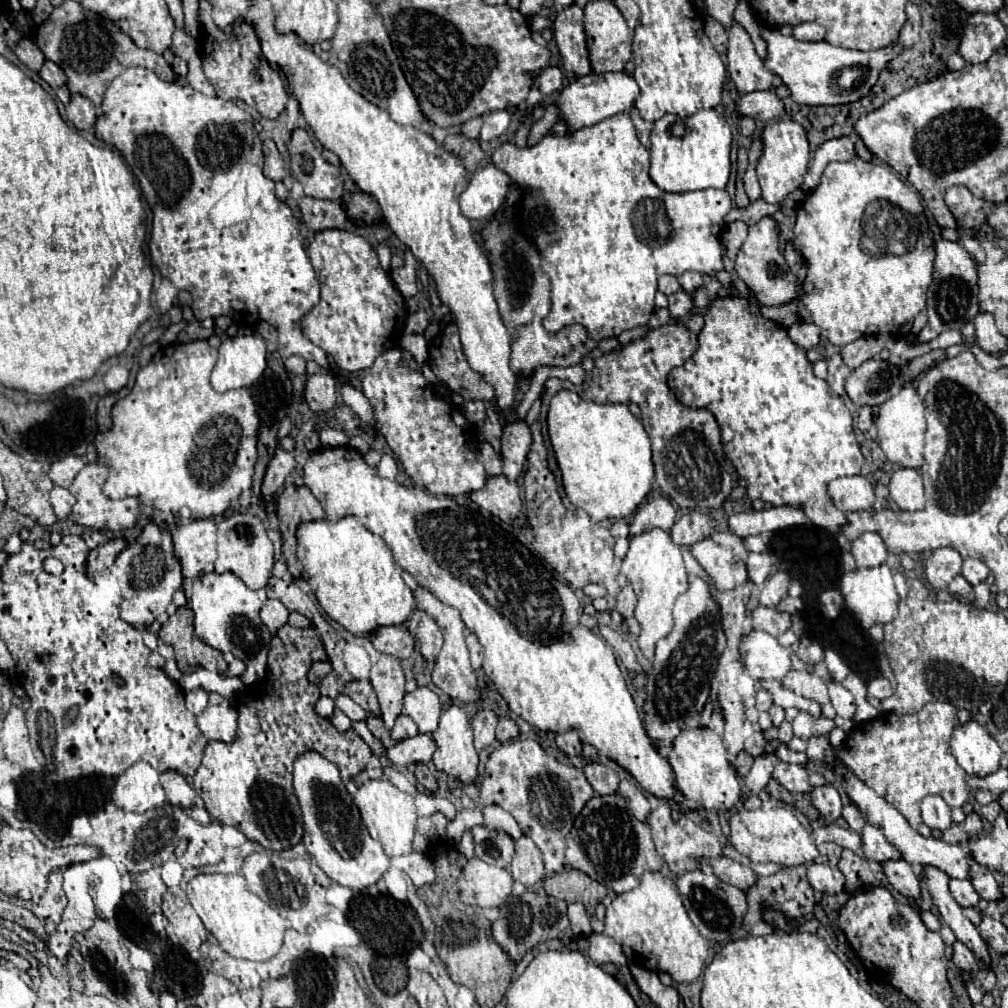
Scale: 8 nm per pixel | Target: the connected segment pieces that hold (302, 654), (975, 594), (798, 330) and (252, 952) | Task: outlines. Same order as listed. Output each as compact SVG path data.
M314 627L280 629L276 633L276 637L272 639L270 651L268 651L268 663L274 663L272 665L274 671L270 671L268 681L262 683L262 689L258 689L258 687L246 689L246 703L240 707L238 735L236 735L234 743L226 745L226 743L210 741L204 751L202 765L198 767L198 771L194 775L194 789L202 797L210 817L220 821L222 825L240 829L250 841L256 841L270 851L290 849L292 845L300 843L304 837L302 811L300 811L298 799L292 789L293 765L300 755L304 755L306 751L316 751L320 755L324 755L328 761L338 765L342 781L348 781L348 779L354 779L356 775L360 775L366 769L368 759L372 757L370 747L354 731L338 733L328 719L318 717L314 711L314 705L320 699L320 691L316 685L308 683L306 673L314 661L324 661L324 659L326 659L326 651L324 651L324 645L320 643L320 639L316 637Z
M980 583L974 587L972 591L972 605L978 607L978 609L984 609L990 601L990 587L986 583Z
M796 321L794 325L788 327L788 337L802 349L812 349L820 343L822 331L814 325L814 323L806 323L806 321Z
M196 875L188 883L186 893L204 927L228 955L248 961L268 961L282 949L286 921L276 909L246 889L242 875Z

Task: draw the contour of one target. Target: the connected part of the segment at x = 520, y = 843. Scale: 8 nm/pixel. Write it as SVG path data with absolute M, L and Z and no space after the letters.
M520 837L516 841L516 853L514 853L514 859L510 865L510 873L516 881L520 881L526 887L536 885L538 881L542 881L546 877L542 853L532 843L532 839Z

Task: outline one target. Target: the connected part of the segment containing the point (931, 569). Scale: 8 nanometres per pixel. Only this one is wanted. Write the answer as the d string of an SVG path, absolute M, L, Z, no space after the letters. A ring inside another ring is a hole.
M942 547L936 549L926 561L926 579L936 591L940 591L948 587L956 575L960 575L960 569L962 569L962 557L958 555L958 551Z

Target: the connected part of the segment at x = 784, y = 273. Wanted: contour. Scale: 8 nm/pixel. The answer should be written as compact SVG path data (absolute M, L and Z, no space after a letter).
M764 217L750 227L748 239L740 247L734 265L738 277L752 289L760 305L768 305L768 307L786 305L794 299L800 299L800 295L804 293L804 287L800 285L798 277L790 271L784 255L778 249L778 231L776 231L776 223L770 217Z

